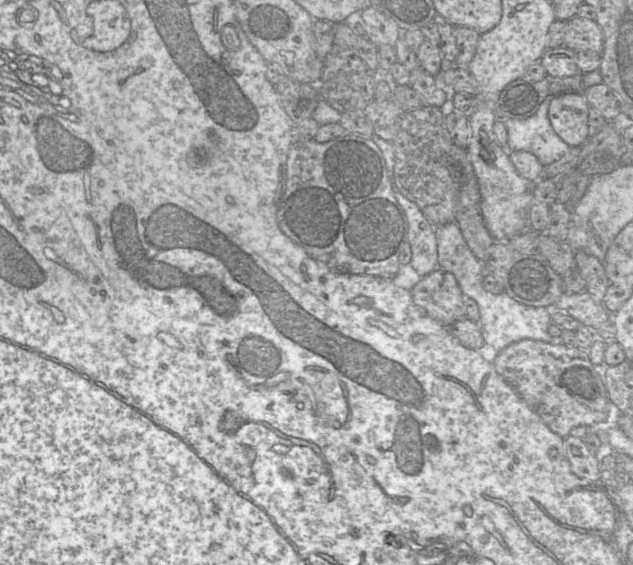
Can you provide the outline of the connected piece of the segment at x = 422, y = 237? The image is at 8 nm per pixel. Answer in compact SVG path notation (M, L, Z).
M396 189L394 190L395 197L400 206L404 210L408 221L408 241L412 252L410 265L422 277L438 268L438 253L437 253L437 240L435 234L435 226L431 224L422 210L410 201L407 197L401 194Z

